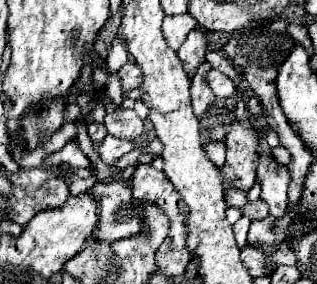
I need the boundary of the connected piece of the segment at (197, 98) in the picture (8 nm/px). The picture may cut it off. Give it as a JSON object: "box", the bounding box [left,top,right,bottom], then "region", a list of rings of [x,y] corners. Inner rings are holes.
{"box":[191,62,215,118],"region":[[[203,62],[199,64],[193,80],[191,80],[191,104],[193,104],[193,110],[195,110],[195,116],[201,118],[201,116],[207,116],[209,110],[211,110],[211,104],[215,102],[215,96],[209,88],[209,82],[205,80],[205,74],[211,70],[211,64],[209,62]]]}

